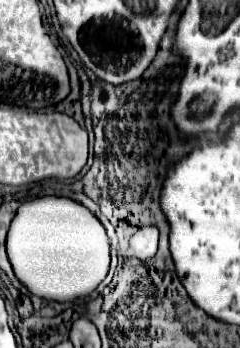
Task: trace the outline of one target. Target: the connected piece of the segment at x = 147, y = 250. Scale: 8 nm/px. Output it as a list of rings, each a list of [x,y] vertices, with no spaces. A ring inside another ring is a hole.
[[[145,226],[141,232],[133,234],[129,240],[131,256],[135,256],[141,262],[153,258],[157,252],[157,240],[159,240],[159,230],[155,226]]]

